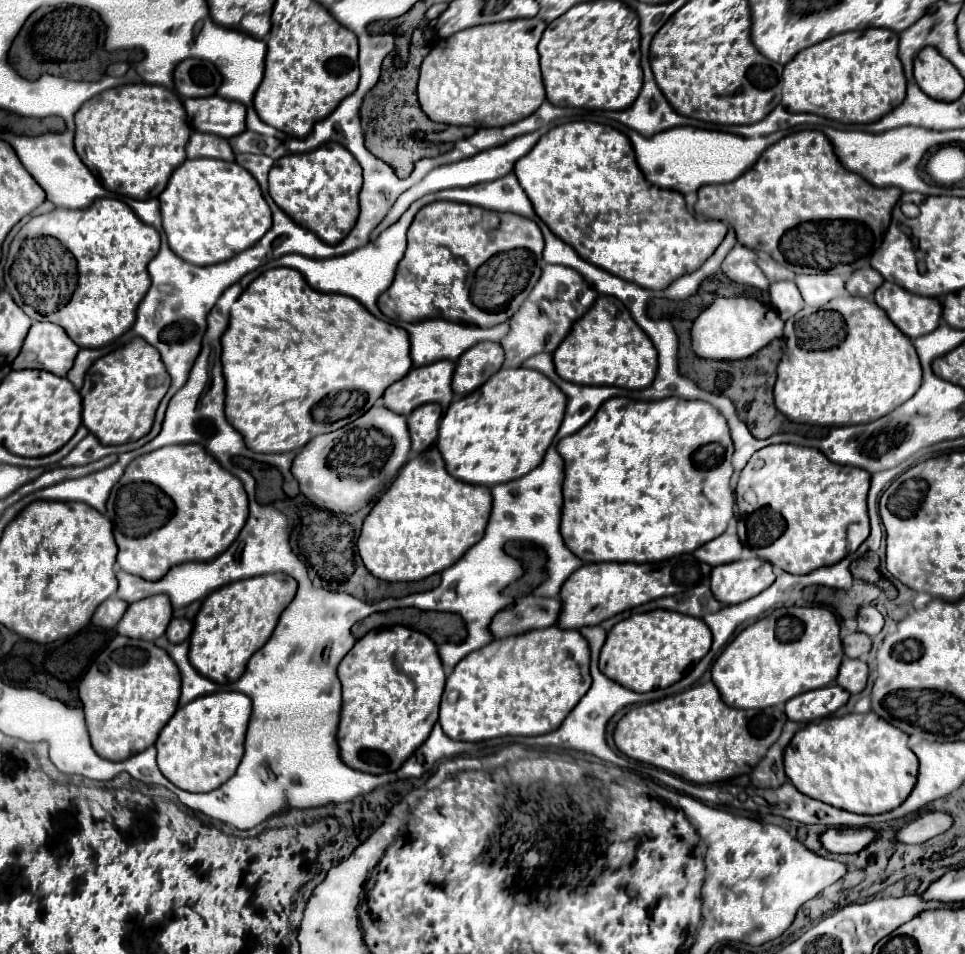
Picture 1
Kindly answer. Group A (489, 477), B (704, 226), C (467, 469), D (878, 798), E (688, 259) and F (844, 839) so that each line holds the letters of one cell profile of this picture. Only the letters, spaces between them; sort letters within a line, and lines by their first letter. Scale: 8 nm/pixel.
A C
B E
D
F

